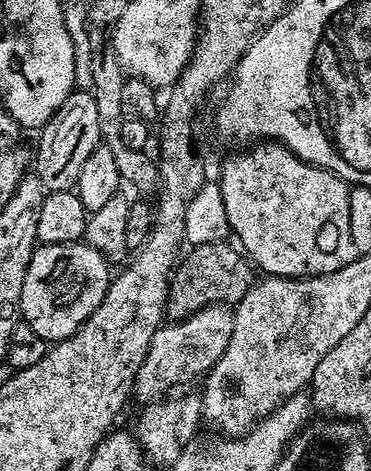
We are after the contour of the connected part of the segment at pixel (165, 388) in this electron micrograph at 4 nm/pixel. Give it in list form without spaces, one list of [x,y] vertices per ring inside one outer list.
[[[225,303],[204,307],[182,321],[163,324],[156,331],[148,355],[136,375],[133,396],[139,397],[139,402],[149,403],[177,390],[174,389],[177,385],[209,373],[220,355],[224,355],[224,347],[228,347],[228,339],[232,339],[233,326],[233,308]]]

